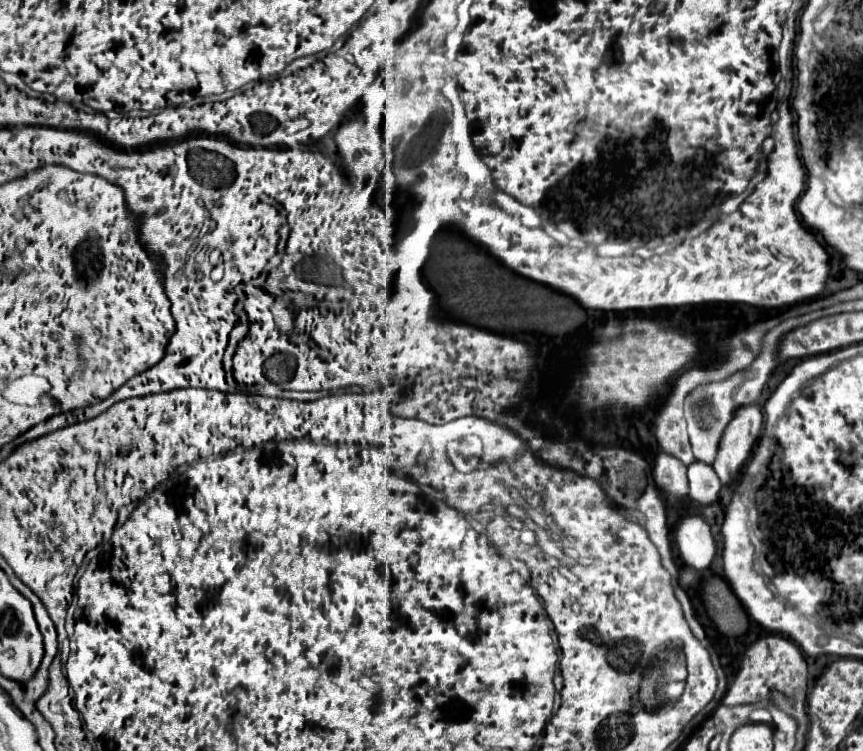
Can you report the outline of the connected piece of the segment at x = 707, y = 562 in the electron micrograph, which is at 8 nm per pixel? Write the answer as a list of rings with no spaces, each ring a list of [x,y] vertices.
[[[697,513],[685,515],[675,529],[675,541],[683,561],[697,569],[707,571],[717,555],[717,541],[711,533],[711,525]]]

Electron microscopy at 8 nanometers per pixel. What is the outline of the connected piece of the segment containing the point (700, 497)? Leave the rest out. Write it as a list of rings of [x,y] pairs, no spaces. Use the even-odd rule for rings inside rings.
[[[695,461],[689,465],[687,471],[689,477],[689,497],[701,505],[715,503],[719,497],[721,481],[717,473],[713,471],[713,465],[707,465],[703,461]]]

